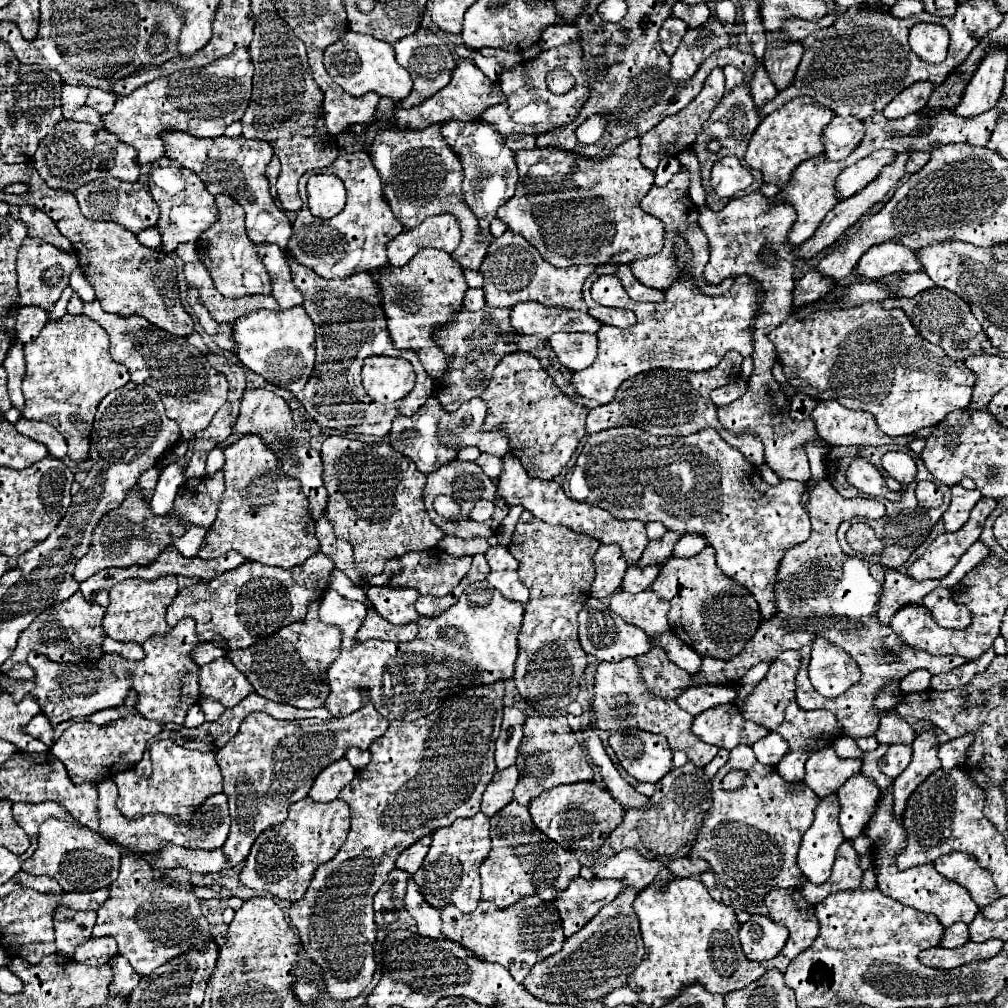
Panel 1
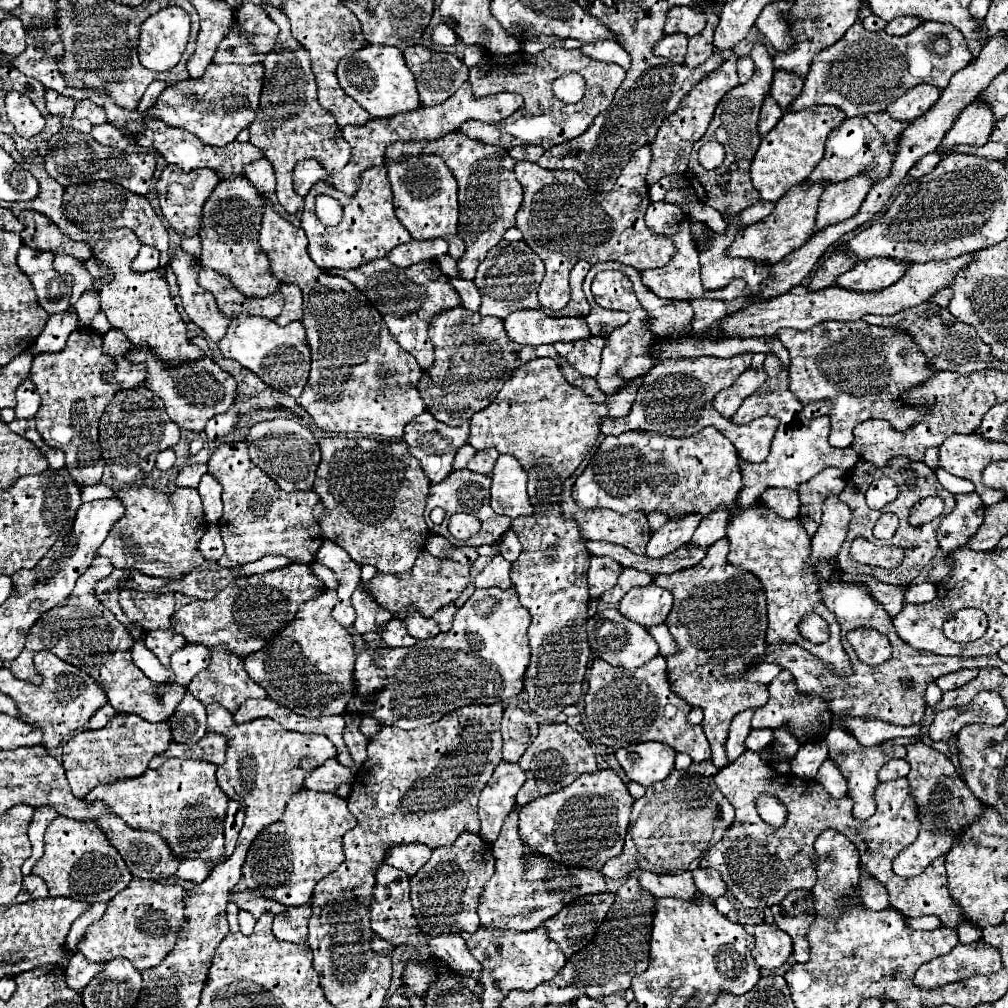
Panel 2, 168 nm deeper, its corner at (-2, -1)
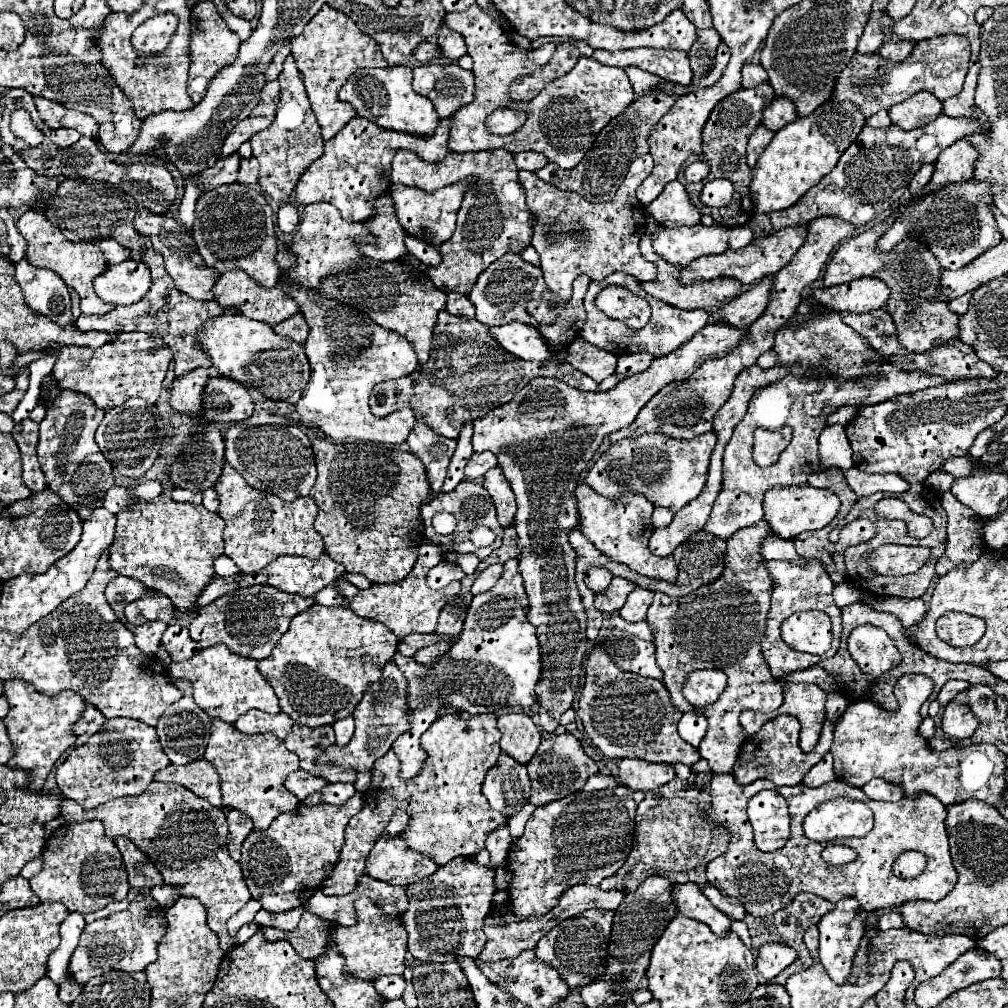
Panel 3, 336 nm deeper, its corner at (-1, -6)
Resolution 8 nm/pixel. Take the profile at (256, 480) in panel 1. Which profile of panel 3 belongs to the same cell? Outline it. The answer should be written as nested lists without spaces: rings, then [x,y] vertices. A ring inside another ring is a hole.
[[[228,462],[224,464],[224,470],[214,488],[220,498],[218,514],[226,522],[224,552],[234,560],[242,574],[258,572],[284,554],[318,558],[324,552],[322,536],[314,530],[314,518],[318,514],[318,508],[310,496],[296,498],[294,502],[284,502],[274,494],[260,492],[248,486],[242,474],[234,470]]]

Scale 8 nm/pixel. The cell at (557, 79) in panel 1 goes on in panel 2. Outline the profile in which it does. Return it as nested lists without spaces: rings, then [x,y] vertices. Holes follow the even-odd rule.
[[[567,73],[565,77],[559,77],[553,83],[553,91],[561,101],[577,103],[585,93],[585,81],[581,81],[581,75],[577,73]]]

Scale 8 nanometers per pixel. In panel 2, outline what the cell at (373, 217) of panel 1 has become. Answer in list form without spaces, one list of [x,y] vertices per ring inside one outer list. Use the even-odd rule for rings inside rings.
[[[385,165],[367,169],[361,177],[359,191],[353,197],[345,197],[337,189],[325,183],[317,183],[309,195],[305,197],[303,217],[301,217],[301,229],[307,233],[309,239],[309,255],[317,263],[319,269],[325,273],[329,269],[355,269],[357,265],[363,265],[365,261],[381,259],[389,251],[393,251],[401,243],[409,243],[411,235],[407,229],[397,221],[395,209],[393,209],[393,191],[387,179]],[[317,195],[329,195],[337,199],[343,207],[343,219],[335,227],[323,225],[315,215],[315,197]]]

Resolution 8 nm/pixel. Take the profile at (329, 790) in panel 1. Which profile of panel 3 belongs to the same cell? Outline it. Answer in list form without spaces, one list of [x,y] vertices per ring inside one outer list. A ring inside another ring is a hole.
[[[296,770],[286,778],[286,788],[298,796],[298,800],[304,800],[312,794],[316,794],[318,790],[322,790],[328,782],[324,778],[316,778],[306,770]]]

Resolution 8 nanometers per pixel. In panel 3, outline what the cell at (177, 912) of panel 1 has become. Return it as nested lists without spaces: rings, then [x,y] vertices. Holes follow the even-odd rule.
[[[138,894],[124,912],[116,912],[104,920],[86,924],[80,944],[70,958],[70,976],[80,984],[86,984],[90,978],[106,974],[110,970],[138,972],[146,970],[148,964],[156,962],[156,946],[164,936],[164,908],[152,898]]]

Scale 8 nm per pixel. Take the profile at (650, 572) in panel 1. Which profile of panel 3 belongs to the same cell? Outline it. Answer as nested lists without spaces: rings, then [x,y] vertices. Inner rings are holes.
[[[612,578],[612,584],[608,586],[608,590],[596,594],[596,600],[594,600],[594,606],[600,610],[600,612],[616,612],[624,606],[628,594],[634,590],[634,582],[628,582],[626,578]]]

